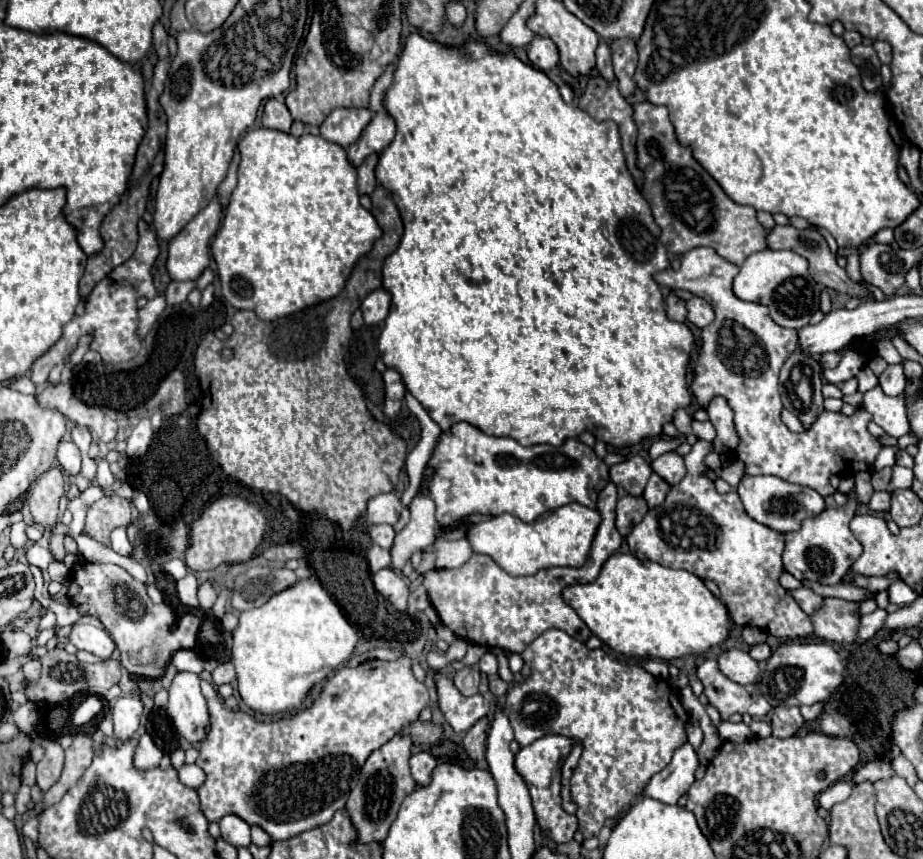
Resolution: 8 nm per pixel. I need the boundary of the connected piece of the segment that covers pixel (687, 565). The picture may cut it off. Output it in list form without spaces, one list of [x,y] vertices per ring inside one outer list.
[[[698,441],[684,457],[686,475],[670,489],[664,505],[650,509],[626,537],[638,559],[648,559],[664,567],[686,569],[702,579],[712,579],[720,587],[722,601],[730,609],[736,625],[764,629],[778,639],[798,639],[812,635],[810,617],[798,607],[794,597],[780,585],[784,535],[756,523],[746,515],[736,491],[720,495],[706,475],[706,455],[712,443]]]

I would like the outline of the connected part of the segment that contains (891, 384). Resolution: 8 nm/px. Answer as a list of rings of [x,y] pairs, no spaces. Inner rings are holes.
[[[888,365],[886,371],[878,377],[878,381],[886,395],[900,395],[906,385],[906,375],[902,365]]]

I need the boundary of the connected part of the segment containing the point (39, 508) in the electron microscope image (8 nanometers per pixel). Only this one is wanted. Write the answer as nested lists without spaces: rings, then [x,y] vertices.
[[[58,467],[48,469],[42,473],[32,485],[26,495],[30,513],[38,525],[52,527],[58,517],[58,501],[64,495],[64,475]]]

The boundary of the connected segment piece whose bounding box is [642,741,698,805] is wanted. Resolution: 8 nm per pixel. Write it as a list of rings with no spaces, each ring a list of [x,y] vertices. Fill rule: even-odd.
[[[686,741],[682,747],[676,749],[670,765],[650,779],[650,783],[642,795],[660,799],[670,805],[678,803],[680,795],[684,791],[688,791],[688,787],[694,783],[696,767],[698,767],[698,753]]]

